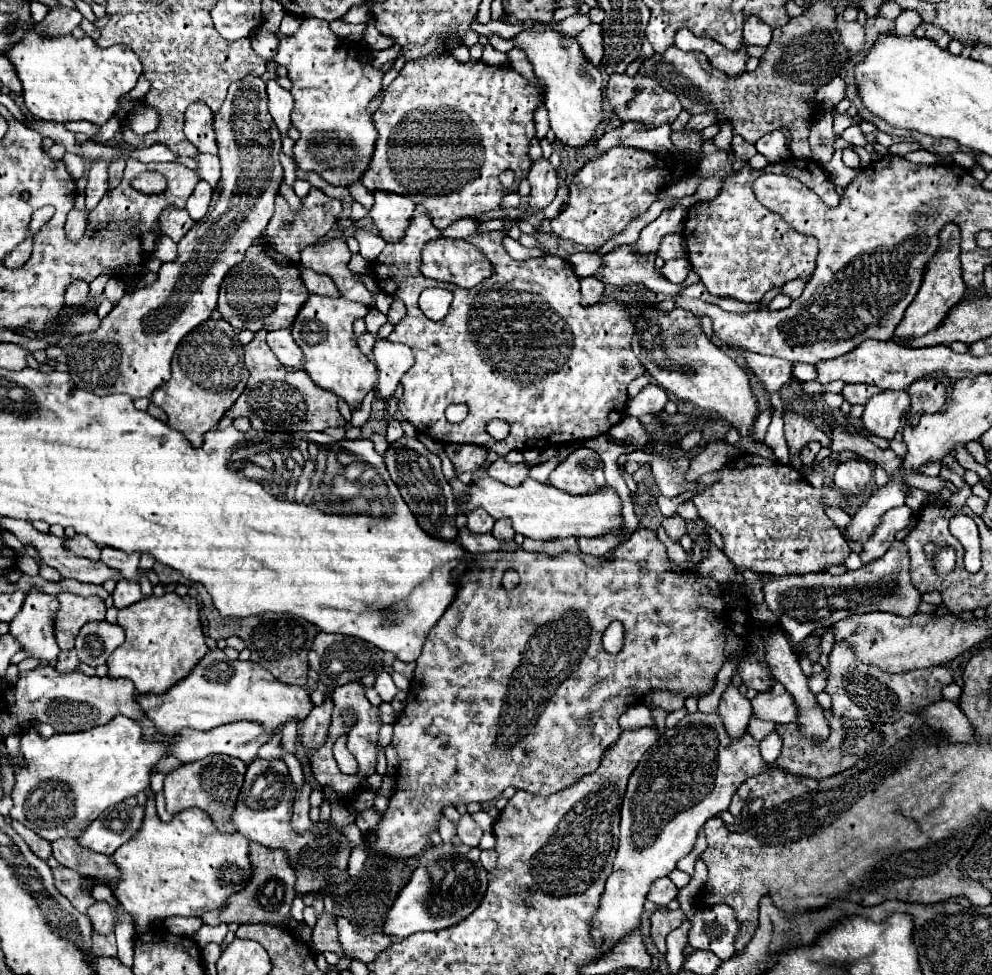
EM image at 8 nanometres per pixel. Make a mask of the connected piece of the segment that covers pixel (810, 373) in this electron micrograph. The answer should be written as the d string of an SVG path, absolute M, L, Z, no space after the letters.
M793 363L793 373L797 381L811 381L817 377L817 369L809 363Z

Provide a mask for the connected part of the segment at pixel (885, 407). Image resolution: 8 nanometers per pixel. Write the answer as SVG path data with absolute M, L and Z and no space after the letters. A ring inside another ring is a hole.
M883 391L881 395L871 397L861 415L863 429L871 435L893 439L909 405L911 401L905 391Z

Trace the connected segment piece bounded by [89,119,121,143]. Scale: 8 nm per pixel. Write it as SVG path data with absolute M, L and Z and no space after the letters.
M111 119L111 121L105 123L103 127L99 127L99 131L97 131L95 137L89 137L89 139L93 139L95 143L107 143L109 139L115 137L115 133L117 133L119 129L121 129L121 127L119 127L119 121L117 121L117 119Z

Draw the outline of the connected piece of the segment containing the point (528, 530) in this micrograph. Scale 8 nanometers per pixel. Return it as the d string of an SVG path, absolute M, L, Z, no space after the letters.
M481 477L477 479L463 495L467 501L463 503L461 497L455 497L457 511L469 513L477 507L483 507L493 519L511 519L515 533L521 533L529 539L551 539L551 537L599 537L609 533L611 529L621 529L621 499L611 489L599 489L589 495L573 497L553 485L543 485L527 477L519 487L509 487L497 479Z

